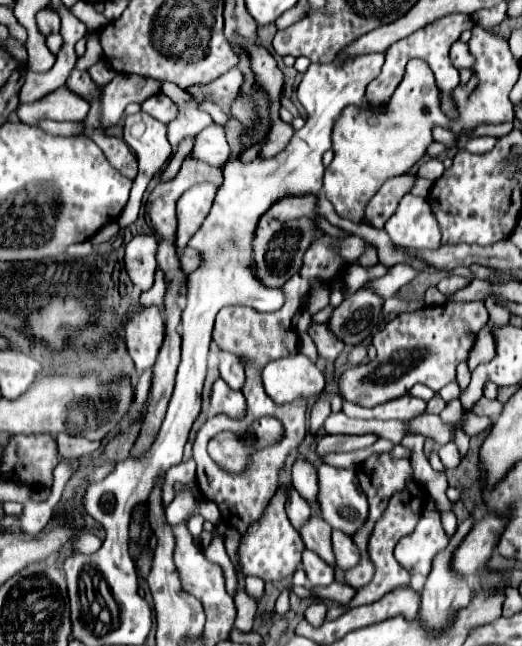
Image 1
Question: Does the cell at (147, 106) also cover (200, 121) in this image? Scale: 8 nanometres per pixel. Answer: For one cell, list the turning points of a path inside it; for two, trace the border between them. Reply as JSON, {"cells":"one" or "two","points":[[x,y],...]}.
{"cells":"two","points":[[162,93],[164,95],[167,95],[173,101],[174,105],[176,105],[176,109],[178,110],[176,119],[167,124]]}

